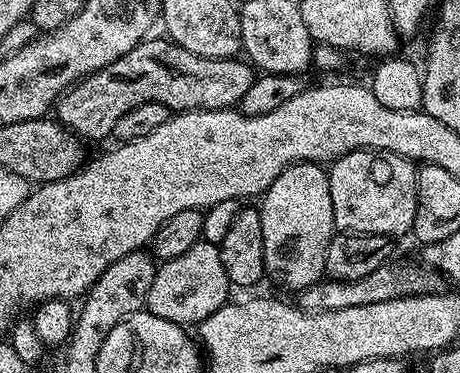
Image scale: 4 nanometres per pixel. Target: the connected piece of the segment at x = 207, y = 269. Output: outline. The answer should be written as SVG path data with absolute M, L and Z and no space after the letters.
M201 241L193 245L189 253L181 253L181 257L166 260L156 270L153 285L149 285L146 310L152 311L157 317L165 317L165 321L198 325L229 302L227 291L230 287L231 282L227 280L218 246Z

